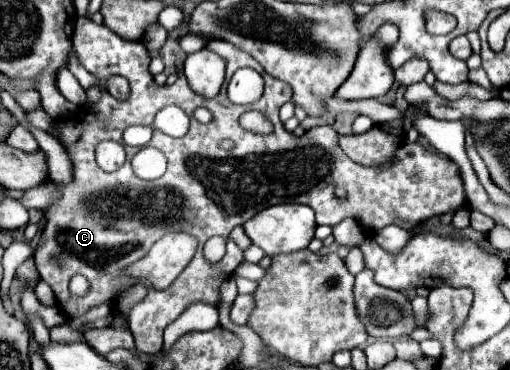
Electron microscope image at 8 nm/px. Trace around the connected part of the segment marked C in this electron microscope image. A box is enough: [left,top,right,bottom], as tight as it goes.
[35,18,465,354]

